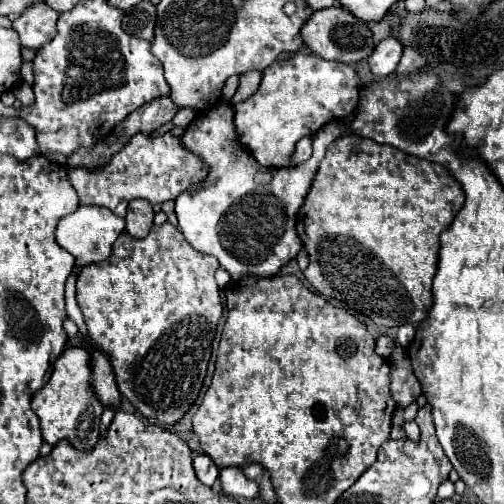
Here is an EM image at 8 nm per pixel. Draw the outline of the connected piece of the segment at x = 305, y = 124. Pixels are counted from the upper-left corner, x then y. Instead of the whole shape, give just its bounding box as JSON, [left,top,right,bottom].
[234,54,360,168]

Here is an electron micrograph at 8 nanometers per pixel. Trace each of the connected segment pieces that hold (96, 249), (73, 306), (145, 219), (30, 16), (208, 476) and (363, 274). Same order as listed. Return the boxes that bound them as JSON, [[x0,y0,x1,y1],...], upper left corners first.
[[54,206,124,272],[66,272,88,346],[126,198,154,238],[12,2,60,50],[192,454,218,486],[298,134,464,338]]

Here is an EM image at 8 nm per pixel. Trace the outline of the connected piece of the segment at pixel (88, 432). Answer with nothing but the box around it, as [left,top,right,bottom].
[32,346,102,452]

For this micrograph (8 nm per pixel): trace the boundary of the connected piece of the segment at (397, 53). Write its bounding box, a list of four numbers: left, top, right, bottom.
[368,36,402,78]

